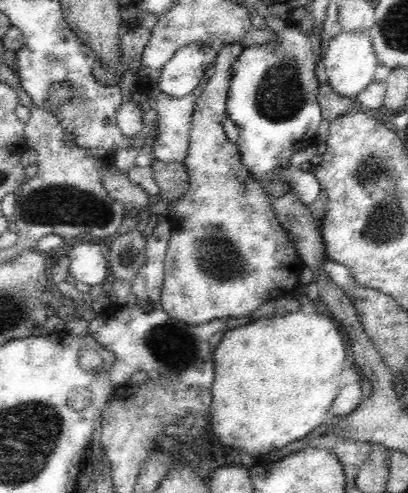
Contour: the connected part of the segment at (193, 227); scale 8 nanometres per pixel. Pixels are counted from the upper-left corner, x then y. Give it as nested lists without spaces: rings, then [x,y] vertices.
[[[240,43],[222,47],[213,62],[216,69],[194,107],[189,148],[184,164],[188,173],[186,192],[168,207],[171,226],[165,254],[165,279],[161,305],[175,319],[201,325],[214,319],[242,318],[270,300],[286,298],[307,278],[306,266],[299,259],[293,238],[281,225],[262,183],[242,164],[237,144],[229,142],[222,121],[228,117],[227,98],[233,65],[243,52]]]

